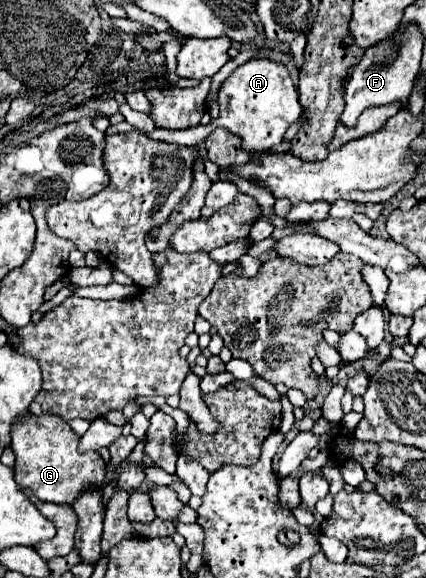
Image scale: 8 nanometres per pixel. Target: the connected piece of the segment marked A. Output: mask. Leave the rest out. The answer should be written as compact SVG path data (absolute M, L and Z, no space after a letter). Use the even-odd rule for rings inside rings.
M251 59L245 65L237 67L225 83L219 87L219 119L211 121L209 125L199 125L195 128L182 130L168 130L157 128L145 134L158 141L178 144L183 146L195 146L205 141L215 127L225 127L233 135L239 135L243 139L245 151L267 151L273 145L279 145L283 141L285 129L295 123L303 109L299 105L297 89L289 77L289 71L285 65L275 63L271 59Z

